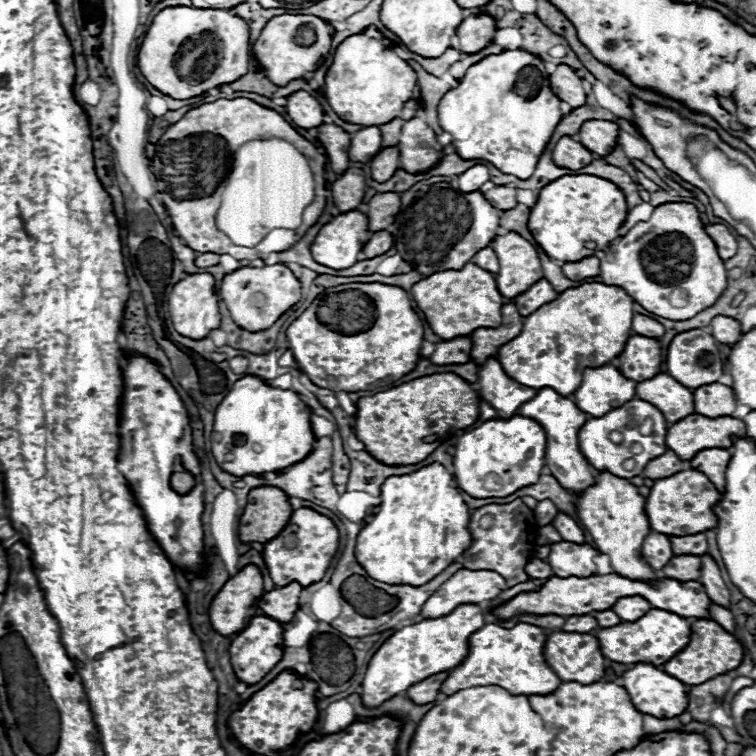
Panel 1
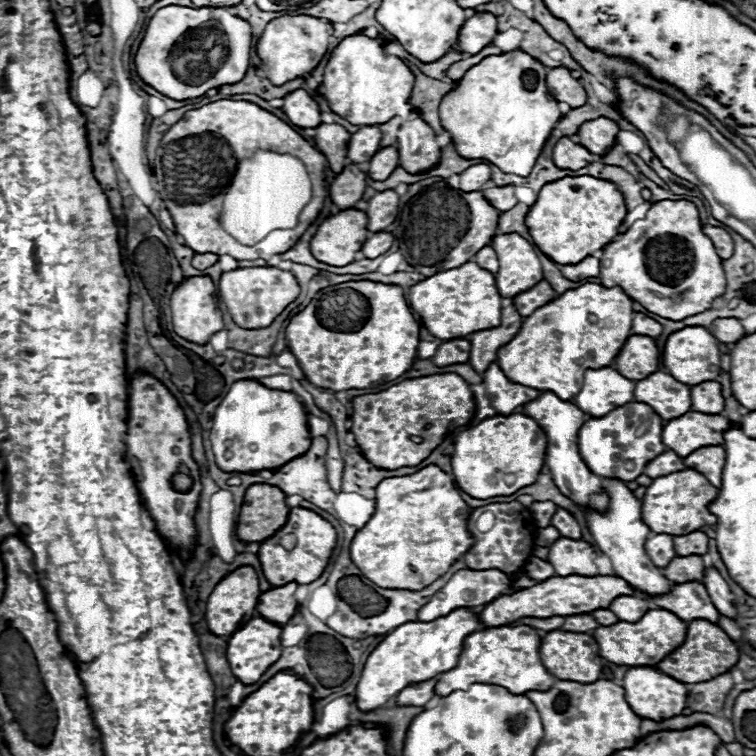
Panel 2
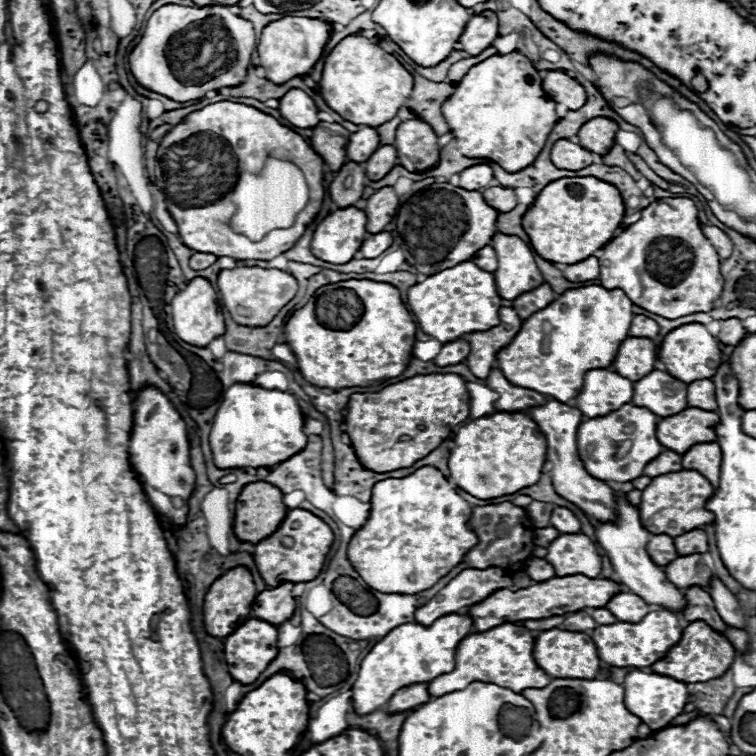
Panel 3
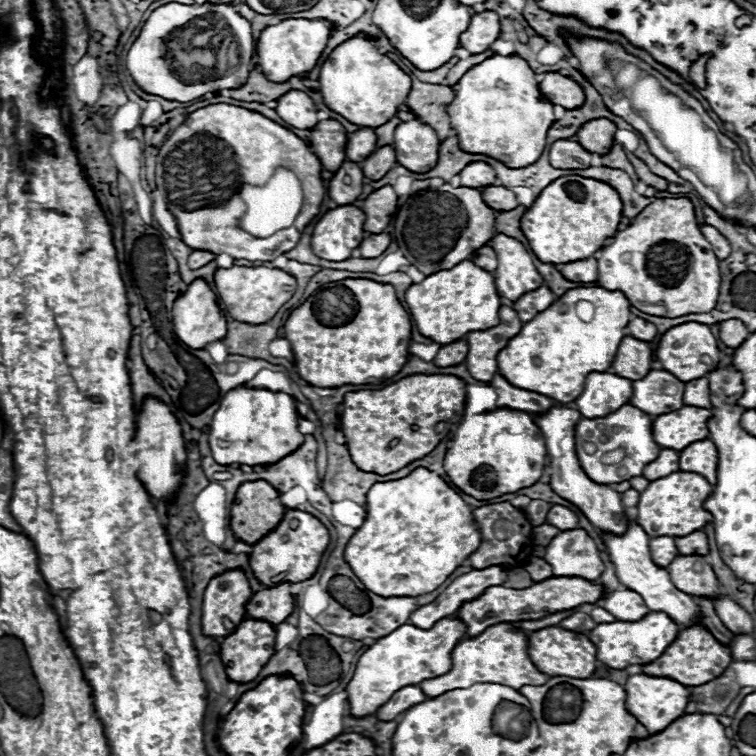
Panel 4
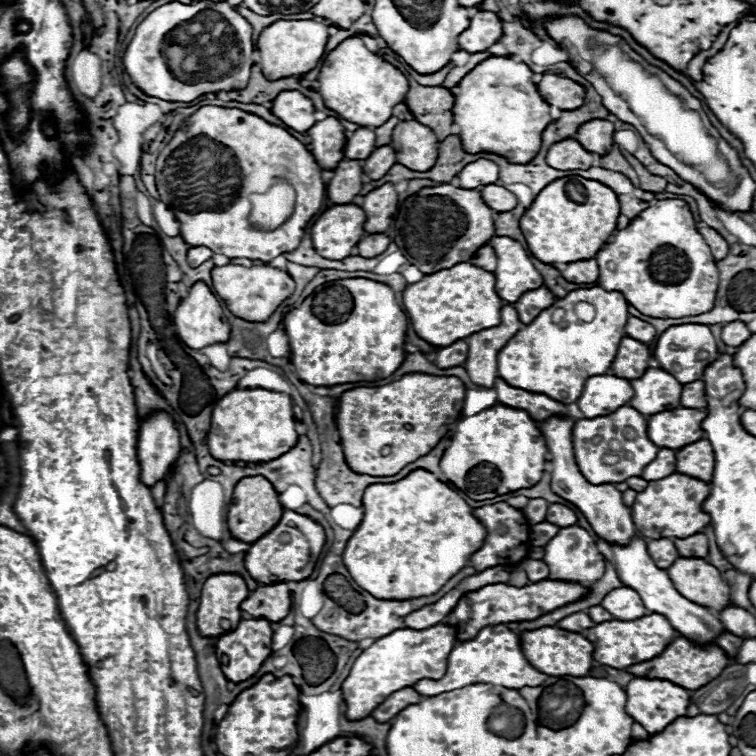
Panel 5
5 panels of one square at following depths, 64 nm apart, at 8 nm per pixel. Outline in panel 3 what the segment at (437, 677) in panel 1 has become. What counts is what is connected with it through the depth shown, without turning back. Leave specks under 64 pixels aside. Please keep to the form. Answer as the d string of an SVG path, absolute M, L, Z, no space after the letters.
M420 682L420 684L410 684L400 688L388 702L388 712L402 712L402 710L410 710L420 706L420 702L428 702L430 694L428 694L428 684Z

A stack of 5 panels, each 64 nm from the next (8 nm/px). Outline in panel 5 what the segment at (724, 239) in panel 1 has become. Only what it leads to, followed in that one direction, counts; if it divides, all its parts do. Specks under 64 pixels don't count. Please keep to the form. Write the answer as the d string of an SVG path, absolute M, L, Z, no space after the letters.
M704 222L698 224L698 232L704 236L704 240L708 242L710 250L712 250L712 256L716 260L722 260L728 256L728 242L724 242L724 238L720 234L716 234L716 230L712 230L710 226L704 226Z

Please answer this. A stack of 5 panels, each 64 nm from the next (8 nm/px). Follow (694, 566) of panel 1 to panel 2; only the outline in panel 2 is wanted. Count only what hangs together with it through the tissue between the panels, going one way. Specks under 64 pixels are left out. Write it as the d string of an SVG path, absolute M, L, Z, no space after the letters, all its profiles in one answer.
M690 554L690 556L676 556L666 568L662 568L662 574L676 582L676 584L684 584L684 582L698 582L704 576L704 562L700 556Z

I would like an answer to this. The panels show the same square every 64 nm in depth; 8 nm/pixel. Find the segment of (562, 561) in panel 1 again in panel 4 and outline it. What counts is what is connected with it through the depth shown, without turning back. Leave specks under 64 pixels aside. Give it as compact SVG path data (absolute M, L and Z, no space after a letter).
M566 530L546 546L544 560L552 566L554 576L580 576L586 580L600 578L604 564L594 540L582 530Z

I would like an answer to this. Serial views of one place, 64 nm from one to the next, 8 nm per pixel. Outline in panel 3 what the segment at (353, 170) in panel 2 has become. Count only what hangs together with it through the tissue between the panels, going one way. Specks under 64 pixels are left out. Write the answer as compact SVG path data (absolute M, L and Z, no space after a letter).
M356 162L344 164L338 170L338 176L328 186L330 198L340 208L352 206L356 200L360 200L360 196L364 192L364 178L366 178L366 174L362 172L360 164L356 164Z

